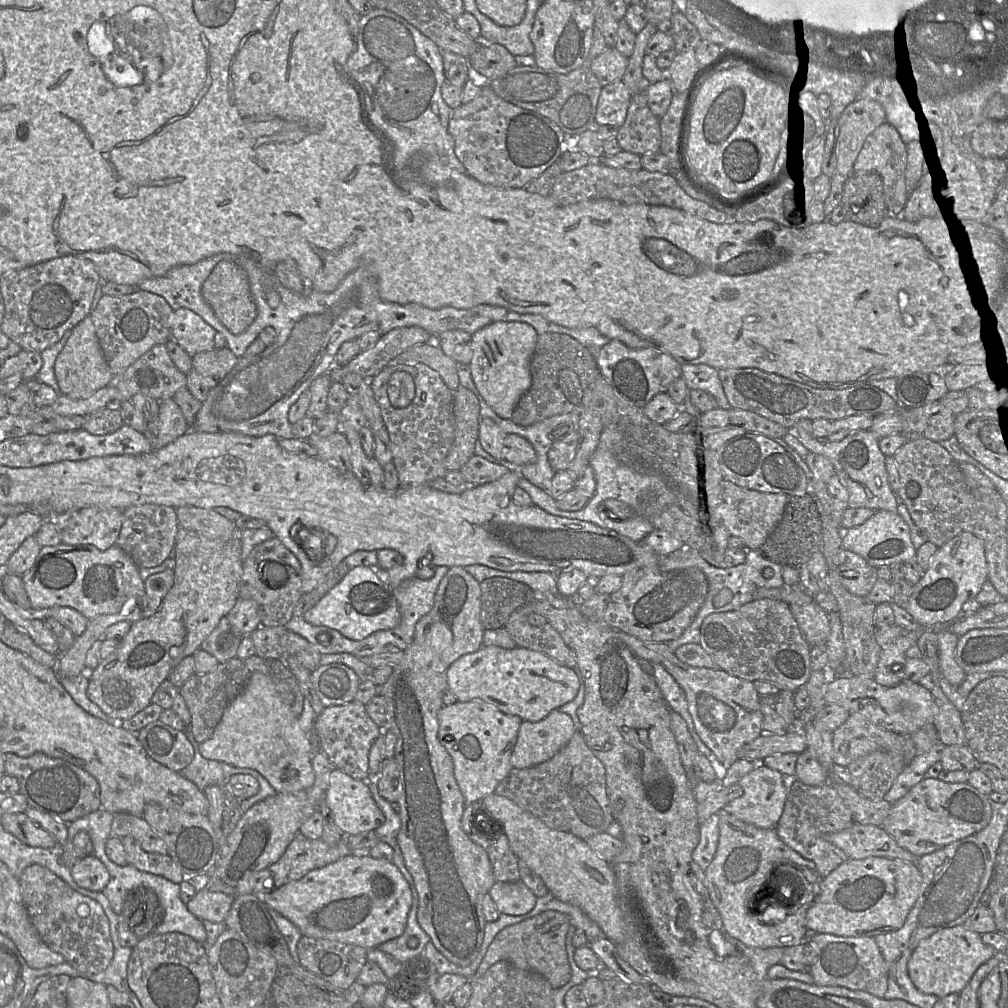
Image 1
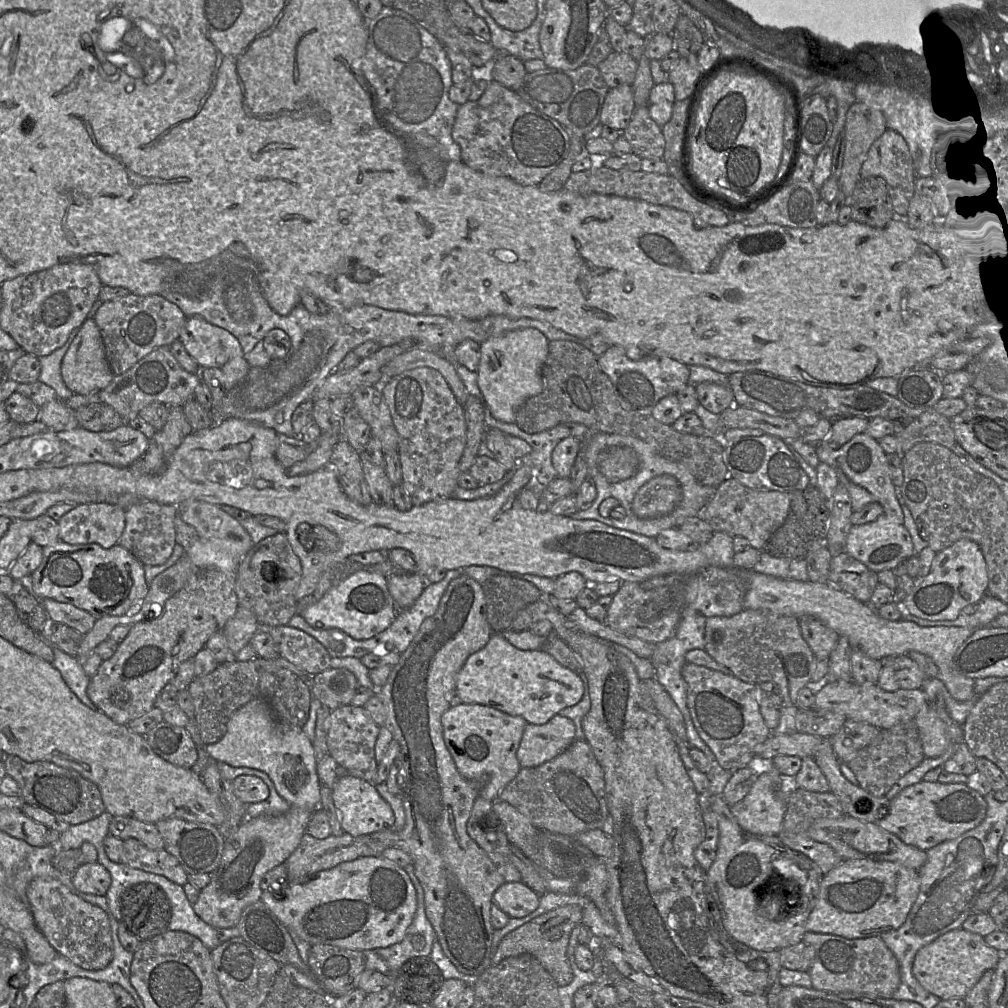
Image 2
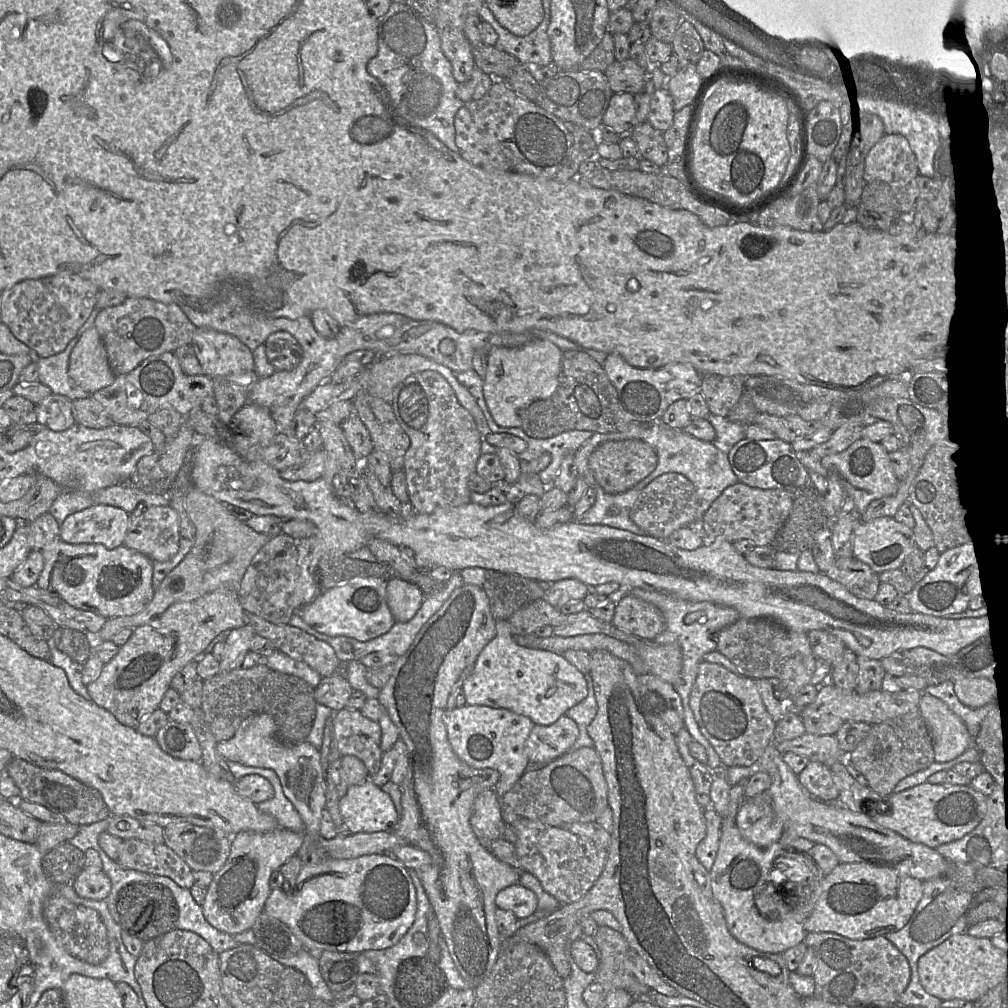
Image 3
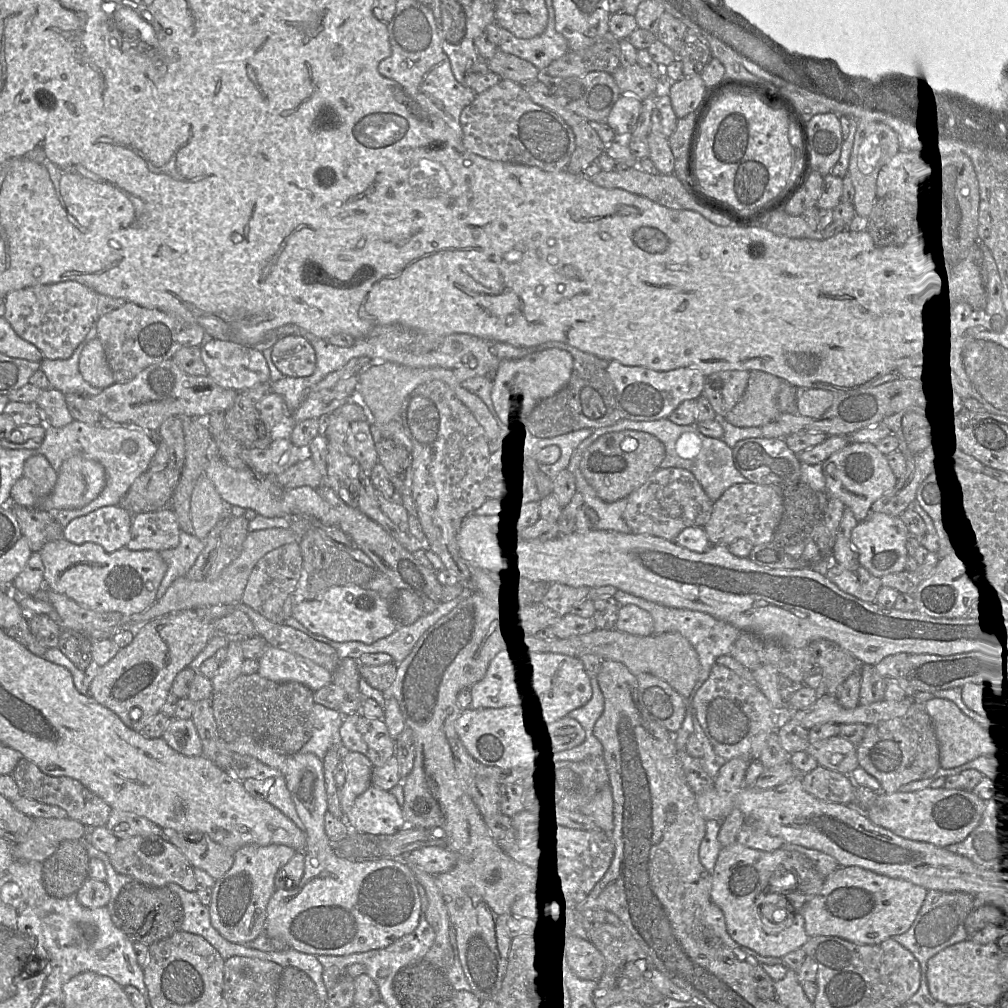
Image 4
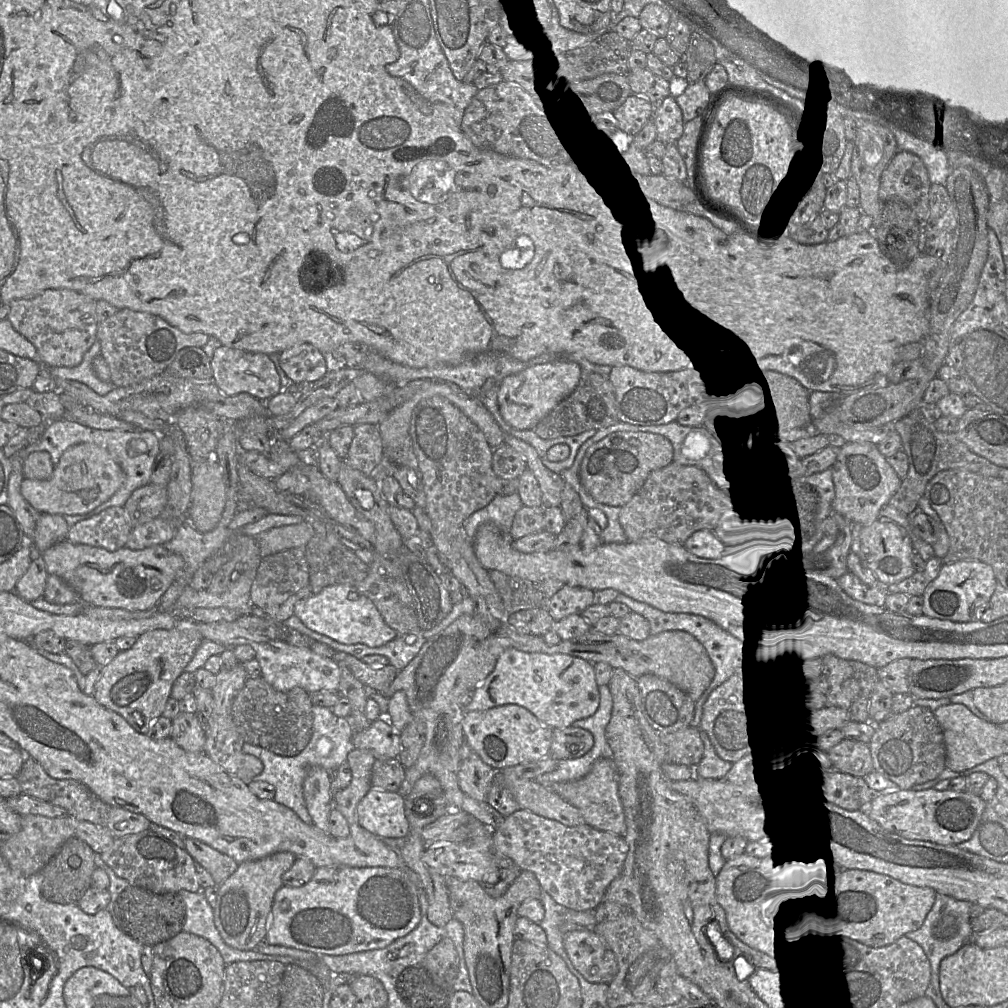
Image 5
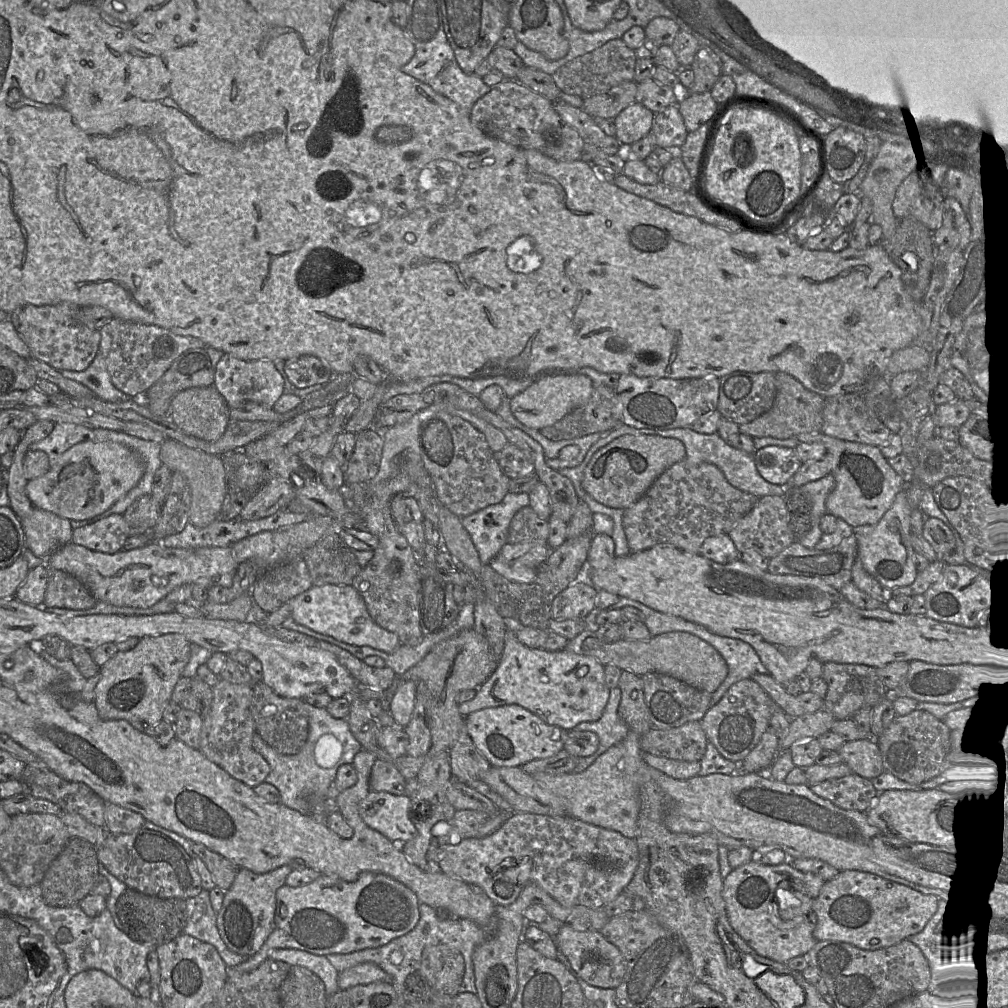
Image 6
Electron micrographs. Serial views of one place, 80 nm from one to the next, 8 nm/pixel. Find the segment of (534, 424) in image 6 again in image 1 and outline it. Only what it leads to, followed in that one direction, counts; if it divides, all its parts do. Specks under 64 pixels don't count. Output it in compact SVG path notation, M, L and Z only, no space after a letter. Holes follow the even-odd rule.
M494 322L471 335L473 357L469 364L474 384L488 406L503 419L511 419L521 396L531 386L530 361L538 333L523 322Z

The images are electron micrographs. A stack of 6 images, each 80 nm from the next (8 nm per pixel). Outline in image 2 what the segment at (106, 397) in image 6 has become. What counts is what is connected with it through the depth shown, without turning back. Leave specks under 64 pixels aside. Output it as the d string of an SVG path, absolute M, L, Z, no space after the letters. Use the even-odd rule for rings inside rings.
M79 328L72 330L69 334L68 340L62 347L56 349L49 355L39 357L40 374L38 380L54 389L57 398L62 401L66 401L74 395L63 381L61 375L61 364L71 342L77 335L77 331L79 331Z

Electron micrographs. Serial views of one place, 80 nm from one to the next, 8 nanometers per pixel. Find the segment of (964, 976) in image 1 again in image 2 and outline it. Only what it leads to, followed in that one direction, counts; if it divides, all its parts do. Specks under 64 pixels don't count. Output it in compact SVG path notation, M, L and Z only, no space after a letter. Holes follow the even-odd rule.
M959 928L922 947L915 956L912 972L925 990L941 1000L964 999L986 971L995 969L1001 957L1002 953L990 947L983 936Z

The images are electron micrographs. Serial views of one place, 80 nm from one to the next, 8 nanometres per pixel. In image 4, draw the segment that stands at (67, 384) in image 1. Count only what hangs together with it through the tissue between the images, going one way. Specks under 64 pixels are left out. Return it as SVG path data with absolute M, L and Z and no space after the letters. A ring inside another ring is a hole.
M98 337L83 343L78 367L83 379L93 387L104 389L116 382Z

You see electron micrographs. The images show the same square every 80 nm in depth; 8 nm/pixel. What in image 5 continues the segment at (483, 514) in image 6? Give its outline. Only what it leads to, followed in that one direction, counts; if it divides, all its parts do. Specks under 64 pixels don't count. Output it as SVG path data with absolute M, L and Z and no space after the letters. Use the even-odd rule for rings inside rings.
M517 493L496 495L486 507L474 512L464 520L463 529L471 541L478 528L485 523L492 523L502 533L509 535L514 516L523 506L524 504Z

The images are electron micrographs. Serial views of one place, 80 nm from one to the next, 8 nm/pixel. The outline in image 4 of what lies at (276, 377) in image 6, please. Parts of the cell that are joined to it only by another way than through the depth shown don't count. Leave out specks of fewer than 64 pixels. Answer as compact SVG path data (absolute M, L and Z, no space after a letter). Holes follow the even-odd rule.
M212 339L200 346L200 352L208 376L222 388L243 391L270 382L267 361L256 347L244 346L231 340Z

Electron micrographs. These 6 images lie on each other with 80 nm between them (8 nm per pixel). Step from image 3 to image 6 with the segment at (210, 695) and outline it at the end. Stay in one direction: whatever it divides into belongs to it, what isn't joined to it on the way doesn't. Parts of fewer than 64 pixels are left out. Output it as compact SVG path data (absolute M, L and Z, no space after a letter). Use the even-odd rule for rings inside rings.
M256 681L252 685L252 690L251 714L255 722L256 733L278 753L284 755L298 754L303 749L309 733L309 719L305 709L305 700L279 696L263 681Z

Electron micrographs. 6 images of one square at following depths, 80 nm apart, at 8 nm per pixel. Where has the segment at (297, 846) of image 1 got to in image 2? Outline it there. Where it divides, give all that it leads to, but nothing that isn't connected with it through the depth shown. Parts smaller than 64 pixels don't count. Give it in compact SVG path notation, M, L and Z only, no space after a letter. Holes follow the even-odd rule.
M346 832L340 836L330 835L324 839L317 839L305 833L299 846L287 858L287 881L310 876L322 870L331 869L342 862L352 861L364 856L381 856L388 846L378 840L373 840L370 835L354 837Z

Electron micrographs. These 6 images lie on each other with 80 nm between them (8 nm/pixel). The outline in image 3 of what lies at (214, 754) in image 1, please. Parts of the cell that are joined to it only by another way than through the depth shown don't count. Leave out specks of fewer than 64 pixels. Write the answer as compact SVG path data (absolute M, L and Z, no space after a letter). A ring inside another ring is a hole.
M260 713L243 720L234 736L227 741L217 743L216 750L227 761L275 771L284 795L292 803L304 823L305 834L314 839L320 838L320 823L326 797L319 749L308 741L294 745L280 742L275 737L275 725L271 716Z

